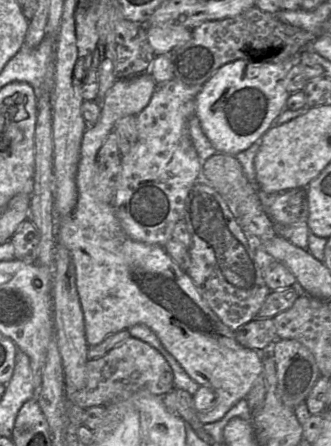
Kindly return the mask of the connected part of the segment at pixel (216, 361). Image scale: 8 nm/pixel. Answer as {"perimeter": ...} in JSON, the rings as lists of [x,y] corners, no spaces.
{"perimeter":[[[149,72],[117,80],[101,101],[101,112],[97,123],[85,130],[82,137],[80,160],[76,173],[78,199],[70,216],[56,225],[56,243],[70,252],[76,276],[76,287],[84,317],[85,338],[89,347],[100,344],[108,336],[134,325],[148,326],[159,338],[163,347],[179,362],[186,373],[200,386],[213,389],[218,403],[208,412],[197,412],[201,423],[221,420],[241,399],[246,399],[254,383],[263,373],[260,352],[240,345],[234,332],[210,309],[200,295],[190,276],[173,261],[163,247],[132,240],[124,232],[112,204],[101,201],[94,186],[97,153],[107,136],[113,131],[116,121],[124,116],[137,114],[149,103],[156,88]]]}

